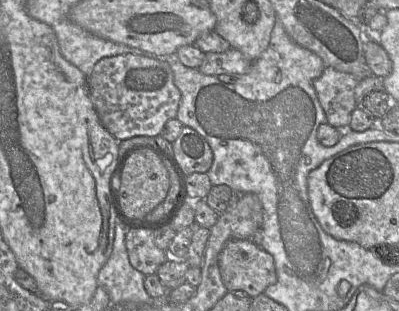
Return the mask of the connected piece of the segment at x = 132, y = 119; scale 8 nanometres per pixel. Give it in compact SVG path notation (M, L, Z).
M123 54L100 59L88 76L88 87L102 125L118 141L161 134L165 123L176 118L181 100L169 63L150 54Z

